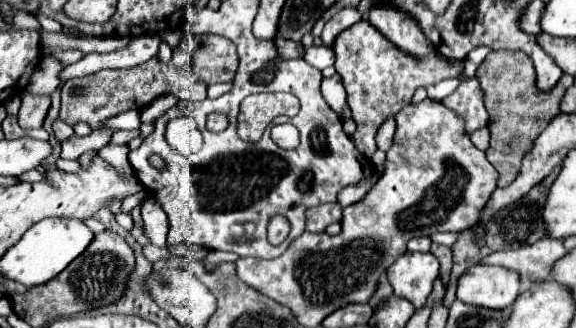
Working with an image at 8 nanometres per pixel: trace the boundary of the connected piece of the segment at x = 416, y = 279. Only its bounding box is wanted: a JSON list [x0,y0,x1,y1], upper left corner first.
[388,251,438,311]

